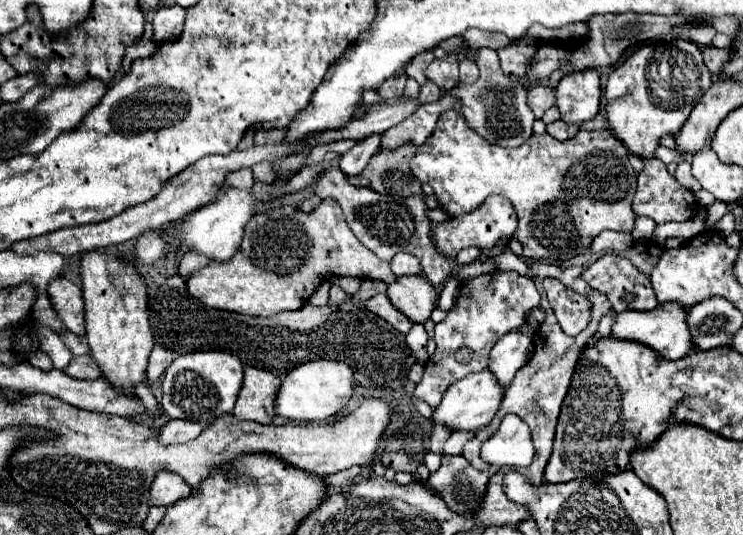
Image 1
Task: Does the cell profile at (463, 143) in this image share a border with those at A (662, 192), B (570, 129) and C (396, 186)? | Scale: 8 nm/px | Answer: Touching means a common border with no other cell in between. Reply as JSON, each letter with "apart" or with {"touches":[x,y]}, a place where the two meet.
{"A":{"touches":[634,195]},"B":{"touches":[558,139]},"C":{"touches":[410,167]}}

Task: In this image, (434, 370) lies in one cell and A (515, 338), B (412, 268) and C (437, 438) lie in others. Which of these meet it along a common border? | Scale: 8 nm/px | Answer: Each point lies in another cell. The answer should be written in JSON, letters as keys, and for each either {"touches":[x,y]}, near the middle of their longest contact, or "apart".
{"A":{"touches":[497,342]},"B":"apart","C":"apart"}

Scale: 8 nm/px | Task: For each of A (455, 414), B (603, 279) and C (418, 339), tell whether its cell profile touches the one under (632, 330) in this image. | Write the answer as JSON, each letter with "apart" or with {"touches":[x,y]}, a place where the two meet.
{"A":"apart","B":{"touches":[638,310]},"C":"apart"}

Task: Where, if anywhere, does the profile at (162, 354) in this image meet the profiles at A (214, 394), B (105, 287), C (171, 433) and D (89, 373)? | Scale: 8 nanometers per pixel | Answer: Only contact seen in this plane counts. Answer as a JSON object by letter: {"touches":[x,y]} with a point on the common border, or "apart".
{"A":{"touches":[167,366]},"B":{"touches":[148,363]},"C":"apart","D":"apart"}

